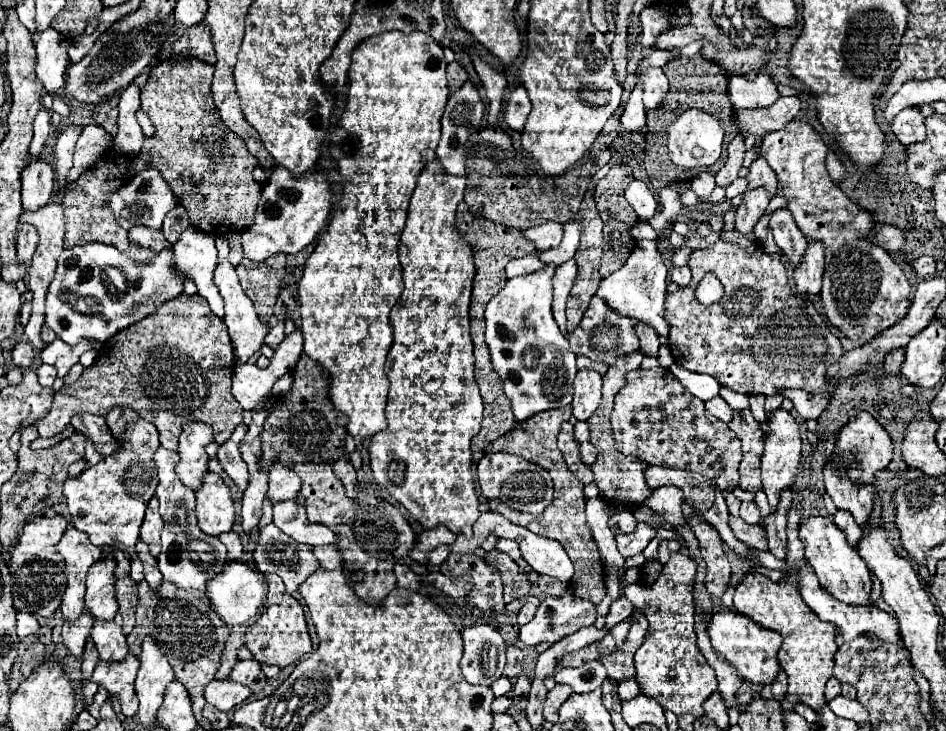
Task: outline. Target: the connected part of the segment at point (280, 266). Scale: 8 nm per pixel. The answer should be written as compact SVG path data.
M274 254L272 258L256 264L248 258L244 258L242 264L236 266L236 274L240 278L240 284L244 286L244 292L254 302L256 310L274 310L280 284L286 276L286 256Z

